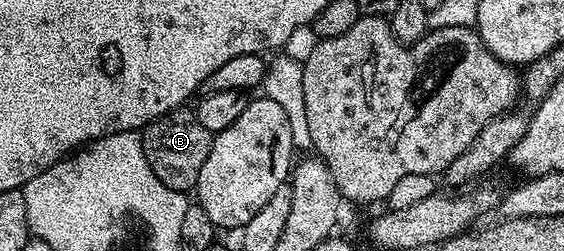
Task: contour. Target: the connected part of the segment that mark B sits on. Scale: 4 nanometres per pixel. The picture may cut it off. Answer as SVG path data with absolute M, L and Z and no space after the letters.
M194 109L171 110L144 126L141 133L145 160L149 160L149 168L153 168L157 180L174 190L194 191L213 137L208 130L201 128L201 120L197 120Z

